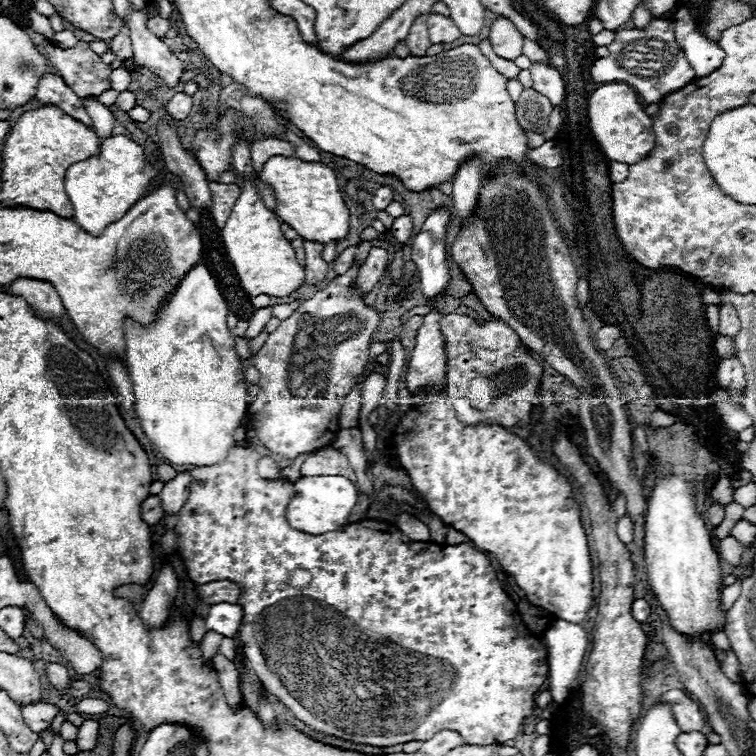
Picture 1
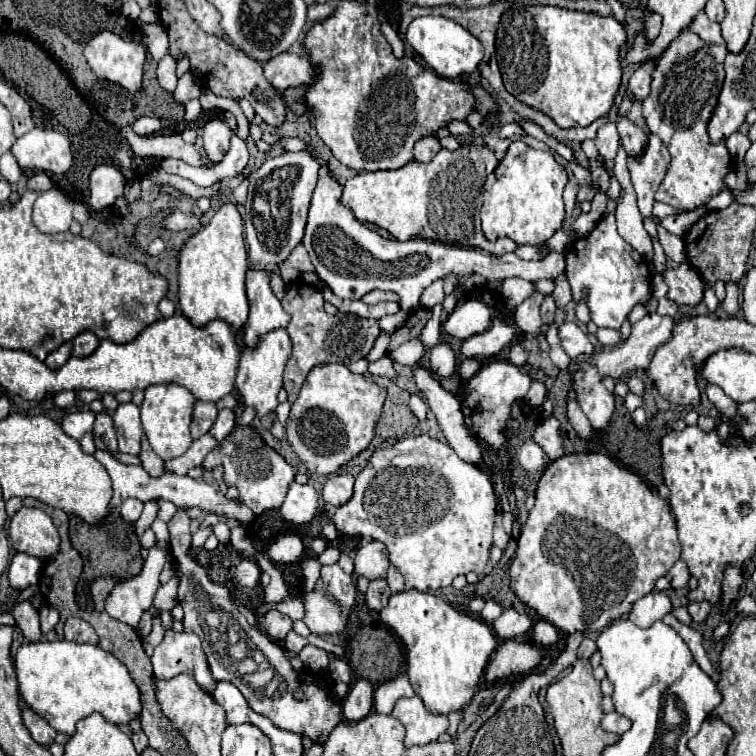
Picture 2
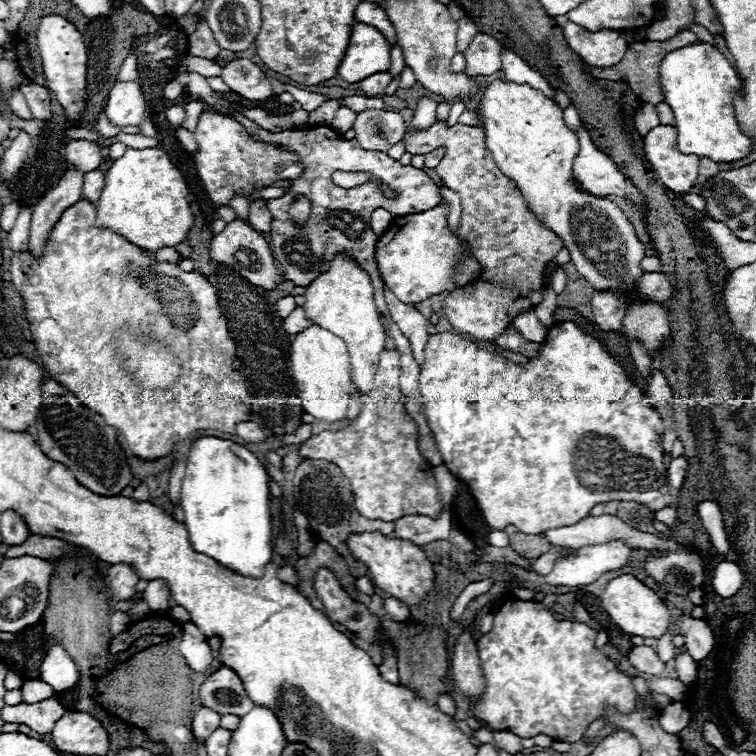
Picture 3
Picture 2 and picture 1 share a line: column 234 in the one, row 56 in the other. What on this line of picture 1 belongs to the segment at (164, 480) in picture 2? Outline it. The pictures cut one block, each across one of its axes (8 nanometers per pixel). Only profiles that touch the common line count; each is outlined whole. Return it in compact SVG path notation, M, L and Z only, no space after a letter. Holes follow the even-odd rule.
M498 16L492 22L490 42L492 42L494 52L506 60L516 60L522 54L522 46L524 46L522 34L506 16Z

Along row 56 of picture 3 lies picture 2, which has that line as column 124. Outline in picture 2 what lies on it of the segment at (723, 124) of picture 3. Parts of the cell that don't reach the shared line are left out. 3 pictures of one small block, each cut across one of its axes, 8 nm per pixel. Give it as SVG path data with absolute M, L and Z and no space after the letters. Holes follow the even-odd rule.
M60 640L60 642L30 642L18 648L16 656L14 656L14 668L16 668L16 676L18 676L18 690L22 700L40 716L44 716L48 720L48 724L66 736L72 736L76 732L76 722L98 712L104 716L104 720L122 726L122 724L130 724L134 718L140 716L142 710L142 702L140 702L140 690L136 686L136 682L132 680L128 668L110 652L102 650L100 646L94 644L78 644L78 642L68 642L68 640Z

